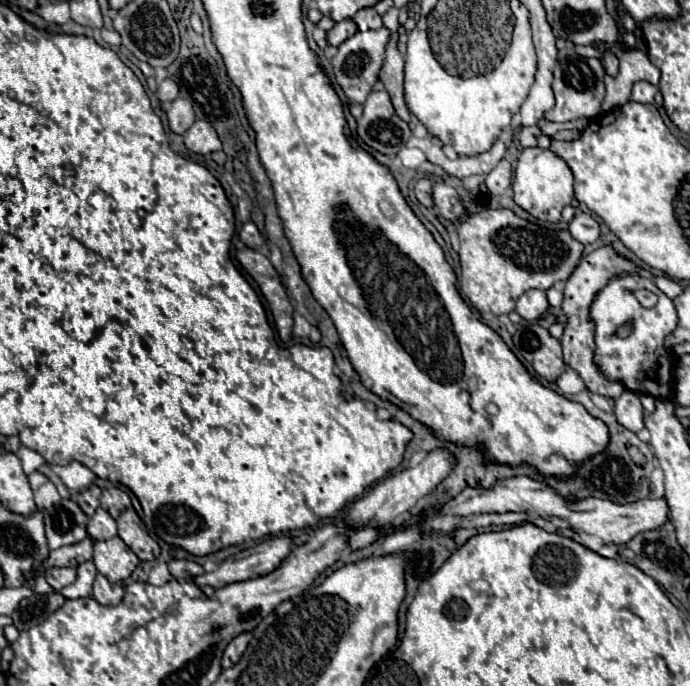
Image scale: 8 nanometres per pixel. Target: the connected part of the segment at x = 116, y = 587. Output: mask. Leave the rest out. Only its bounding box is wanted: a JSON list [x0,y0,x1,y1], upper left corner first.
[93,574,125,604]

